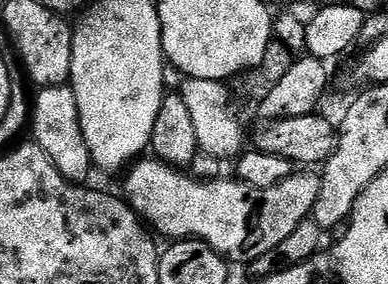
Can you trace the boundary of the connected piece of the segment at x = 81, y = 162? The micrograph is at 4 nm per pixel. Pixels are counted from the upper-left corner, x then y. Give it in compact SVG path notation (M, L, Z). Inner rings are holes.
M70 84L39 89L33 97L33 108L29 113L29 124L34 144L49 155L53 167L61 171L67 181L76 183L86 182L86 177L93 173L91 152L85 143L85 135L81 131L81 115L77 109L77 95L72 91Z

